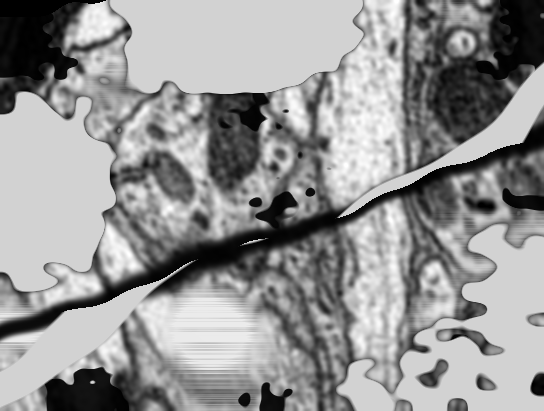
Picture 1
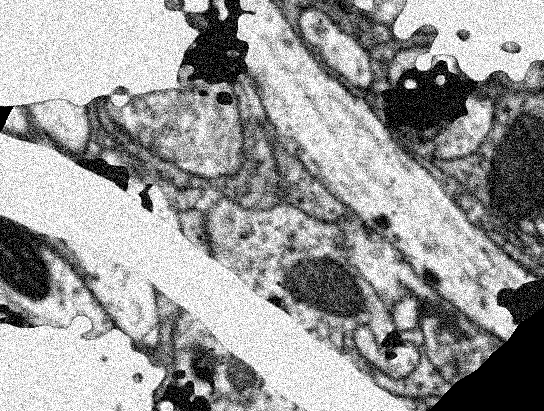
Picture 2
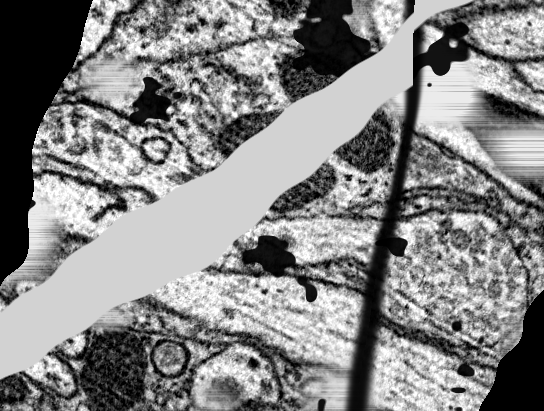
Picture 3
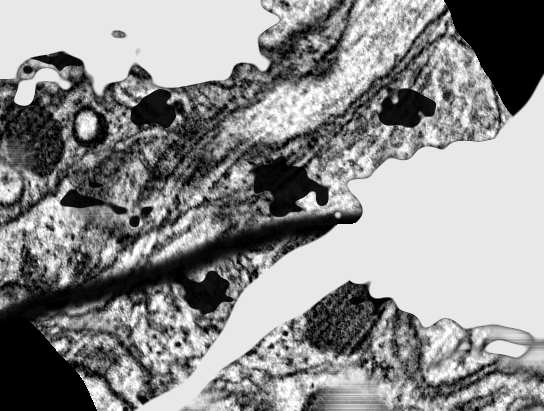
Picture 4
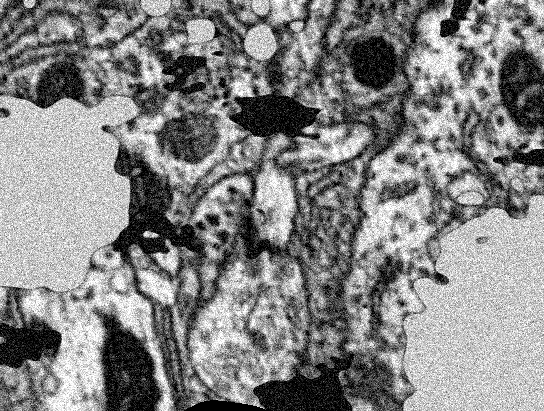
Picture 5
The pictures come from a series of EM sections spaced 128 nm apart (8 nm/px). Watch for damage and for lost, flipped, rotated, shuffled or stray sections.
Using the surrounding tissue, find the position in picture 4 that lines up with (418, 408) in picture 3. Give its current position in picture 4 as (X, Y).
(369, 3)

